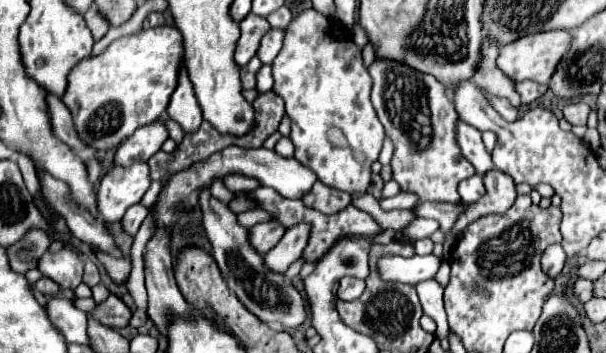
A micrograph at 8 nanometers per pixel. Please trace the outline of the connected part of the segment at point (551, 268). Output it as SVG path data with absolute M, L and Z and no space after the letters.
M552 244L546 248L544 258L542 258L542 268L550 278L556 278L562 272L564 262L566 262L566 252L560 244Z

